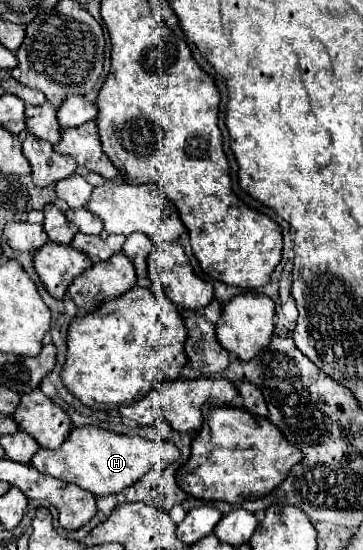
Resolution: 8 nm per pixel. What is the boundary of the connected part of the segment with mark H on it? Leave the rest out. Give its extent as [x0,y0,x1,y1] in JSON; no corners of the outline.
[31,426,181,496]

